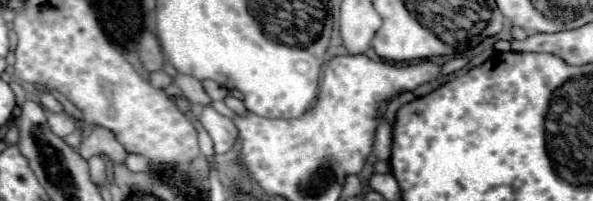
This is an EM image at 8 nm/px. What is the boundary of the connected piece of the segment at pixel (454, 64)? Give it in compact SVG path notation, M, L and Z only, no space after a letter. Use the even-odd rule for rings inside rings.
M466 55L456 56L443 64L441 74L447 75L456 72L464 68L468 61L469 57Z

